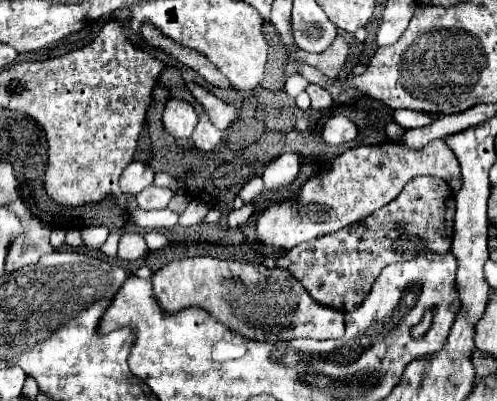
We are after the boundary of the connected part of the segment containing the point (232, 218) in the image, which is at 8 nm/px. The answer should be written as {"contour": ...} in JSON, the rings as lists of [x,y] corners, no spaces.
{"contour":[[[247,203],[241,209],[231,211],[229,217],[227,217],[227,223],[229,223],[229,227],[241,227],[241,225],[245,225],[249,221],[251,215],[253,215],[253,203]]]}

